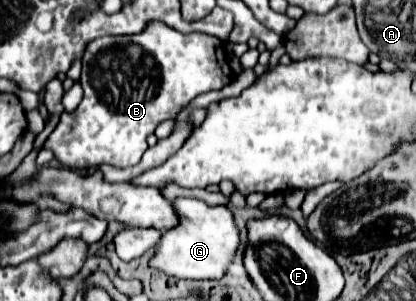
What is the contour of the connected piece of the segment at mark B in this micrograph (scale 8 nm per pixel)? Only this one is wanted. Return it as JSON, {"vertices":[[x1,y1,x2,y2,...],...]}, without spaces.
{"vertices":[[151,21,149,27,137,35,95,39,87,45,83,55,83,71,79,79,83,87,83,99,73,113,61,115,55,131,49,135,43,147,53,151,55,161,69,169,87,169,101,163,113,167,133,167,141,161,147,149,147,135,151,135,161,121,173,119,193,97,221,89,229,81,233,81,233,71,229,67,227,51,223,41,213,35,183,35,161,21]]}

